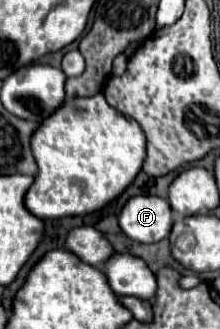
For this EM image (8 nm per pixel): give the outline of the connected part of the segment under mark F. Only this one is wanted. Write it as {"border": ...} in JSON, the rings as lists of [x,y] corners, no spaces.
{"border":[[[156,195],[132,197],[118,215],[122,231],[138,243],[158,243],[170,235],[174,219],[168,199]]]}

